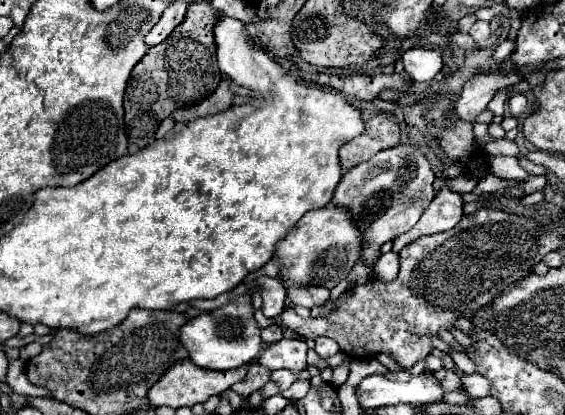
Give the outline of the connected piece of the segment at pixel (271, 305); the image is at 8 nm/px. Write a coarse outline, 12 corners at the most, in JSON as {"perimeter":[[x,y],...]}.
{"perimeter":[[259,277],[265,317],[277,317],[287,291],[275,277]]}

